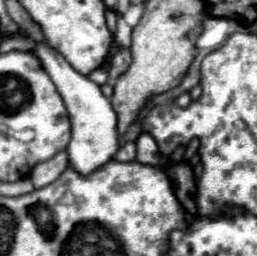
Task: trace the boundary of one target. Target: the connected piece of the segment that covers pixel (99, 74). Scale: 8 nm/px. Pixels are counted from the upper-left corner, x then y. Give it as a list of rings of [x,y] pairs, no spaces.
[[[105,63],[105,65],[101,65],[99,69],[95,69],[95,71],[89,75],[89,79],[95,81],[97,85],[103,85],[103,83],[109,81],[109,69],[111,69],[111,63]]]

